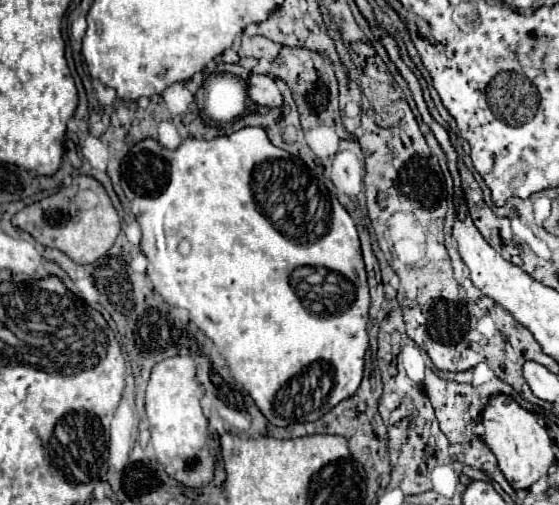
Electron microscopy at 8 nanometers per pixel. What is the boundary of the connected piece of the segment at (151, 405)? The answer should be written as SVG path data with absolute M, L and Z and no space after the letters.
M175 355L153 367L145 393L145 411L157 461L169 477L195 489L209 485L215 471L215 461L207 449L209 427L199 405L201 397L203 387L195 379L195 361L191 357Z

